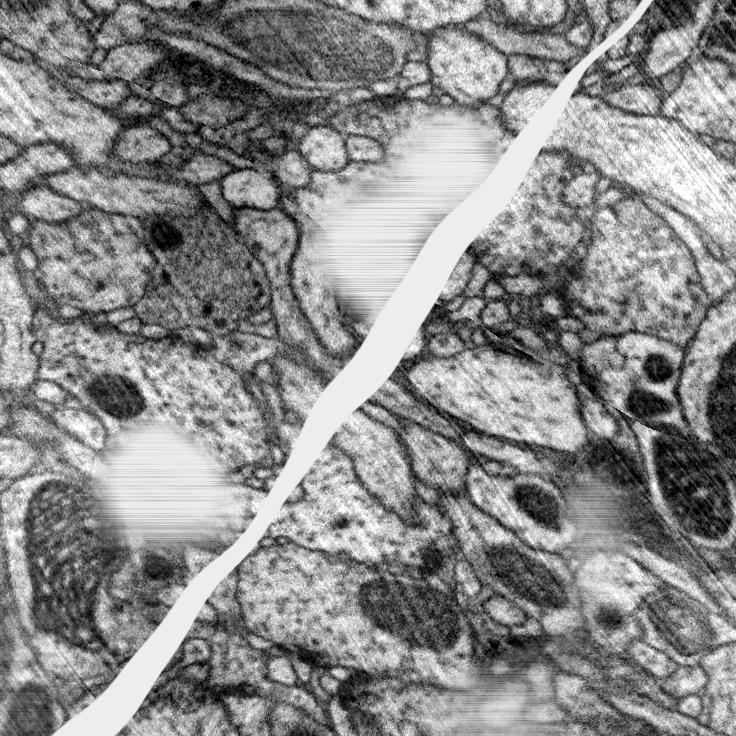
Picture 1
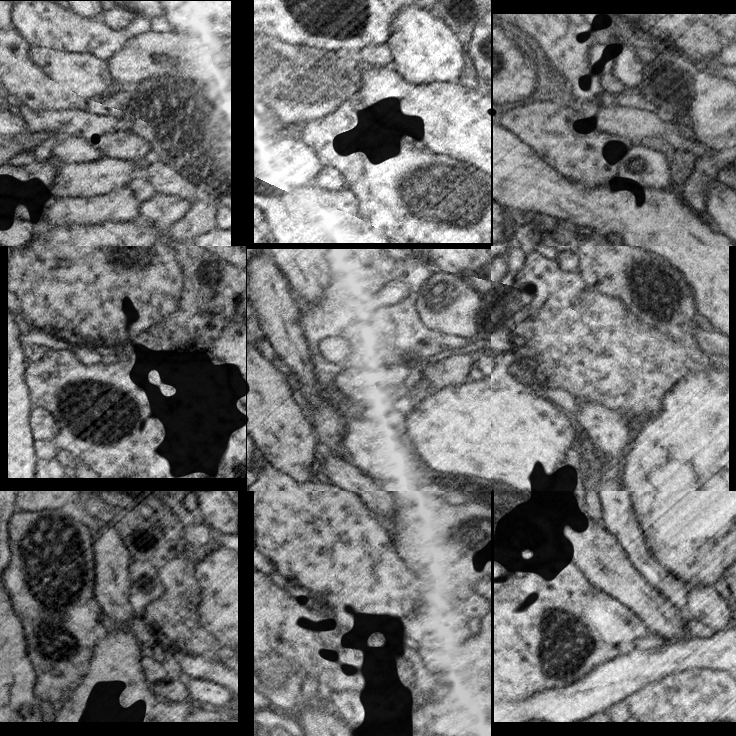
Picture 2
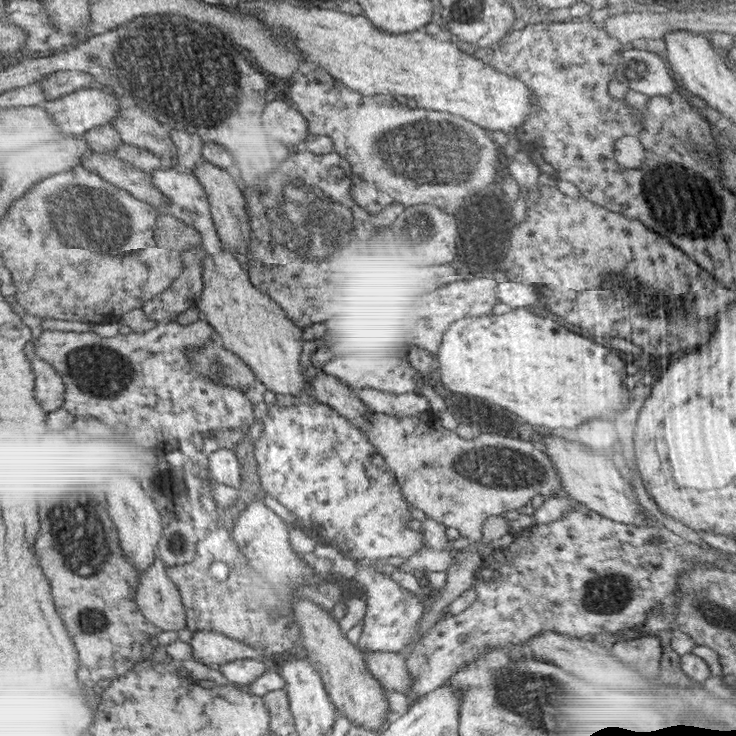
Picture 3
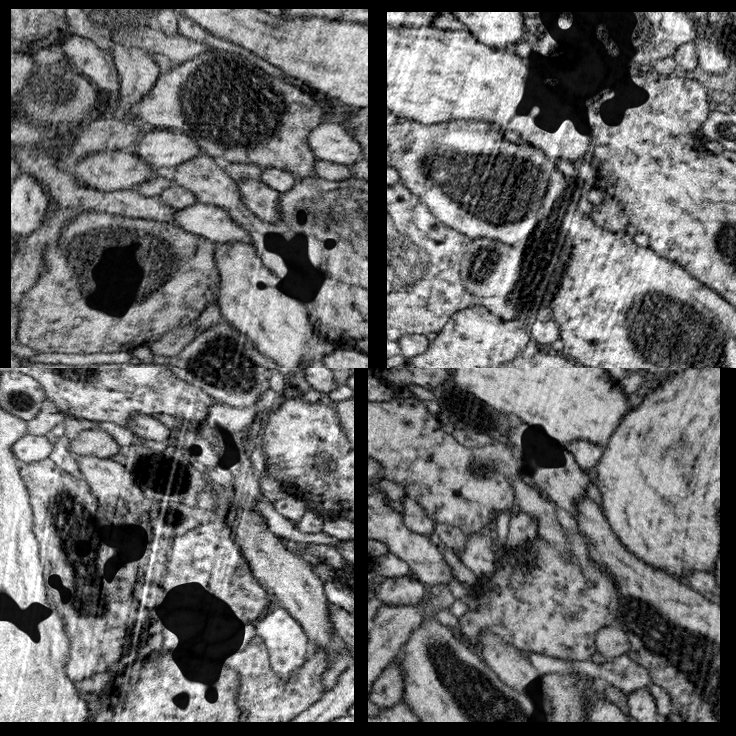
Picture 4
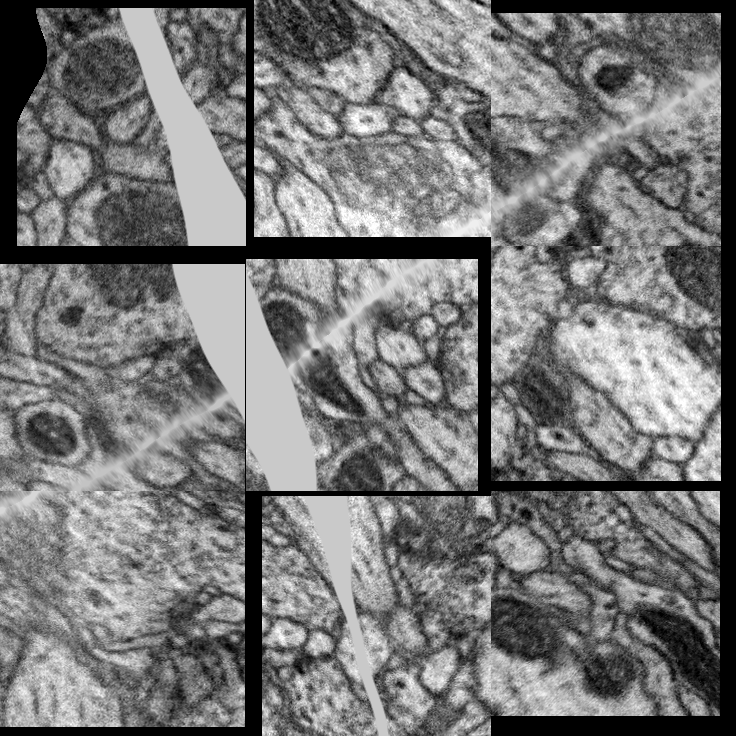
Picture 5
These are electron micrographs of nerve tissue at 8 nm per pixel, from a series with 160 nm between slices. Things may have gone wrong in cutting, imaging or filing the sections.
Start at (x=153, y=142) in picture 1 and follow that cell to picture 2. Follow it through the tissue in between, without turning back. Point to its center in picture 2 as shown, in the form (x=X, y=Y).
(x=123, y=206)

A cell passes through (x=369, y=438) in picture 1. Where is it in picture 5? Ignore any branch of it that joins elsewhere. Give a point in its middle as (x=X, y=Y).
(x=302, y=263)

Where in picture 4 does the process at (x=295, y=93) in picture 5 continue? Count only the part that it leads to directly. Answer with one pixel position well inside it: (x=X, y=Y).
(x=259, y=197)

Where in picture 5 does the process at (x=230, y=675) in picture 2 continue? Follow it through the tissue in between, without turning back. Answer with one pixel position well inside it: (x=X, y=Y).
(x=225, y=608)

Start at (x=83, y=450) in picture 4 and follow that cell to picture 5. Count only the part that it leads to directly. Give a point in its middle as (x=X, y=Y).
(x=166, y=471)

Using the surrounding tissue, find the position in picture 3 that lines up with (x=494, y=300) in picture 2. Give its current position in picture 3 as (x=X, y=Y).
(x=482, y=232)

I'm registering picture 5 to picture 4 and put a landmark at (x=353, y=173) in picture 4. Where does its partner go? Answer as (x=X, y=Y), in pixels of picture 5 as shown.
(x=424, y=135)

